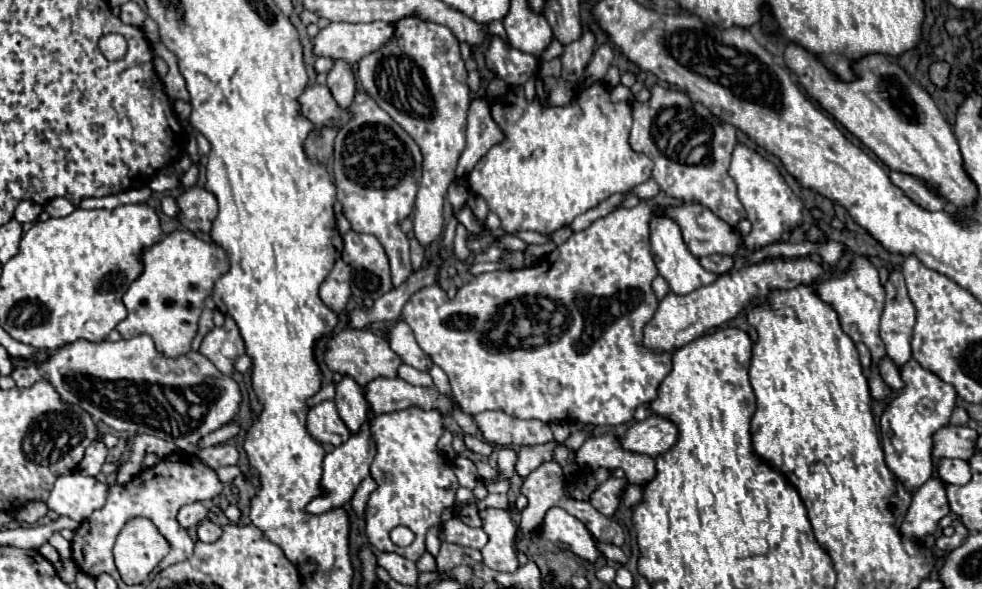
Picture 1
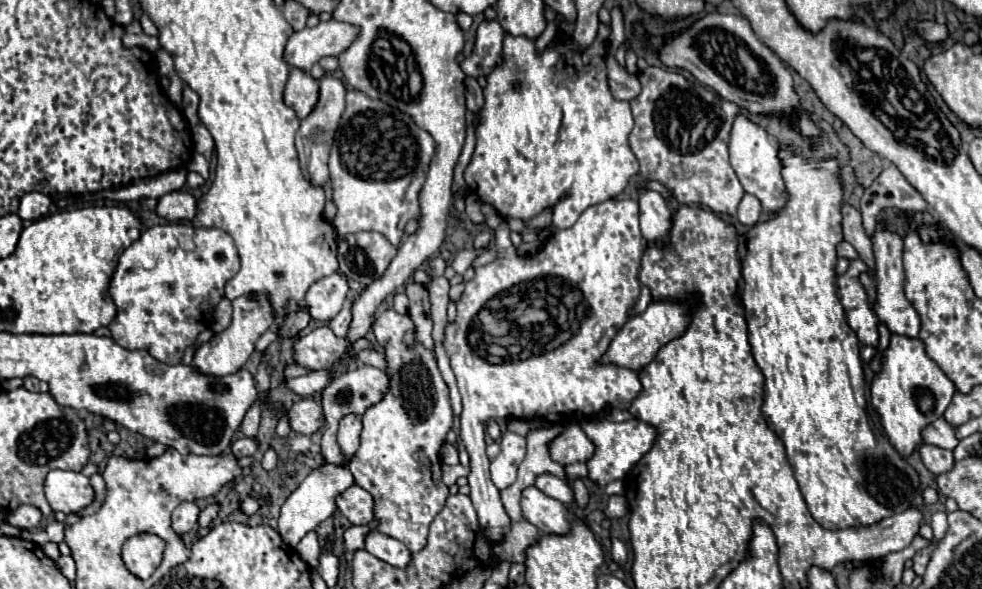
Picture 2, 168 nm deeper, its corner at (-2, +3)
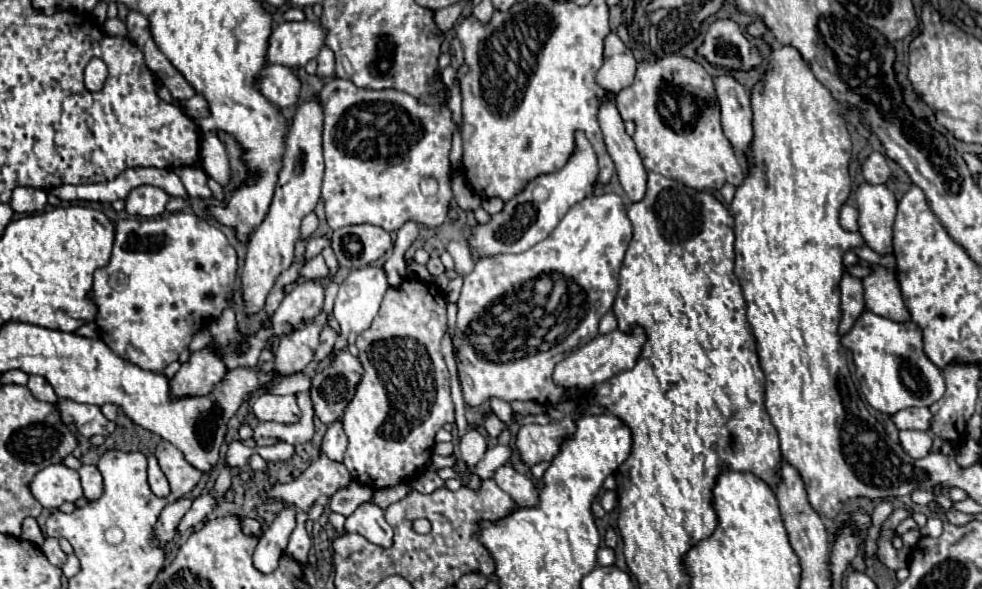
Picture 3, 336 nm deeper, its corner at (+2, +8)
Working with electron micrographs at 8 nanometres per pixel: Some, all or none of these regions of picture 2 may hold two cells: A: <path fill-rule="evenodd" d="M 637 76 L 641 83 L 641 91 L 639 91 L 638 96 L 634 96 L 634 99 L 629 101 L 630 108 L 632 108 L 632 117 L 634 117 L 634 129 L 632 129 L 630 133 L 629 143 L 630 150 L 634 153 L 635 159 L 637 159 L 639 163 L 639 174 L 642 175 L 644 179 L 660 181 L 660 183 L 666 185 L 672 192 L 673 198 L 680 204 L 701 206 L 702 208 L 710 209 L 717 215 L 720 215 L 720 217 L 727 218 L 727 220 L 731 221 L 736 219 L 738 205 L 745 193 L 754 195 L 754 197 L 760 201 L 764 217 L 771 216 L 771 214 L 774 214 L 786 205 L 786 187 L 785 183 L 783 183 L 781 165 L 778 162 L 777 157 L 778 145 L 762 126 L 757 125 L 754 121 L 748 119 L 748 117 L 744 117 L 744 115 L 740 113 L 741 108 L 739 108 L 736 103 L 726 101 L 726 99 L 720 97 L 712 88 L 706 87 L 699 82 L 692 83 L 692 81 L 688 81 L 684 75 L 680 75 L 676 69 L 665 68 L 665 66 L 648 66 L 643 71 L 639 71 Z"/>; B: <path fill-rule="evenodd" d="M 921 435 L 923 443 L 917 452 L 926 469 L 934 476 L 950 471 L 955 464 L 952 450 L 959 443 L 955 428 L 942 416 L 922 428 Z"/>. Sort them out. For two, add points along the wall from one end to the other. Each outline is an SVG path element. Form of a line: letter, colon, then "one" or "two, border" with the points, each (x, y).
A: two, border (739, 111), (731, 122), (727, 150), (728, 160), (745, 192)
B: two, border (923, 442), (928, 442), (951, 451)

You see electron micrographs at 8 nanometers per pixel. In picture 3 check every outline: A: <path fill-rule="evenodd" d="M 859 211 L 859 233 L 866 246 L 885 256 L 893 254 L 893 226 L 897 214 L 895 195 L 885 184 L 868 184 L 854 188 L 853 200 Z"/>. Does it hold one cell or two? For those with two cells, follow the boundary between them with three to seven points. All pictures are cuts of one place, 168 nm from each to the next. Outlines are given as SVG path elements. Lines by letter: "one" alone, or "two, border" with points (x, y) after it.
A: one

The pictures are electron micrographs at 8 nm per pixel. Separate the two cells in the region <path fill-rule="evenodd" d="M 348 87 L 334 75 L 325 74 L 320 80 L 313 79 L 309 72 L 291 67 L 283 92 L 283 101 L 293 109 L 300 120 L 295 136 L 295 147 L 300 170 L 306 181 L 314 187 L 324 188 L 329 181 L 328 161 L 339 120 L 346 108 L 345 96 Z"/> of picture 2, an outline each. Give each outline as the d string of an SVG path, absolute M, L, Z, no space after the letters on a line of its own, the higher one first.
M291 67L283 92L283 101L287 107L293 109L298 119L304 119L312 112L318 101L319 80L313 79L309 72Z
M325 74L319 80L319 93L316 106L306 118L300 120L295 136L295 147L299 159L300 170L306 181L314 187L324 188L329 181L328 161L339 120L346 108L345 96L348 87L344 81L334 75Z

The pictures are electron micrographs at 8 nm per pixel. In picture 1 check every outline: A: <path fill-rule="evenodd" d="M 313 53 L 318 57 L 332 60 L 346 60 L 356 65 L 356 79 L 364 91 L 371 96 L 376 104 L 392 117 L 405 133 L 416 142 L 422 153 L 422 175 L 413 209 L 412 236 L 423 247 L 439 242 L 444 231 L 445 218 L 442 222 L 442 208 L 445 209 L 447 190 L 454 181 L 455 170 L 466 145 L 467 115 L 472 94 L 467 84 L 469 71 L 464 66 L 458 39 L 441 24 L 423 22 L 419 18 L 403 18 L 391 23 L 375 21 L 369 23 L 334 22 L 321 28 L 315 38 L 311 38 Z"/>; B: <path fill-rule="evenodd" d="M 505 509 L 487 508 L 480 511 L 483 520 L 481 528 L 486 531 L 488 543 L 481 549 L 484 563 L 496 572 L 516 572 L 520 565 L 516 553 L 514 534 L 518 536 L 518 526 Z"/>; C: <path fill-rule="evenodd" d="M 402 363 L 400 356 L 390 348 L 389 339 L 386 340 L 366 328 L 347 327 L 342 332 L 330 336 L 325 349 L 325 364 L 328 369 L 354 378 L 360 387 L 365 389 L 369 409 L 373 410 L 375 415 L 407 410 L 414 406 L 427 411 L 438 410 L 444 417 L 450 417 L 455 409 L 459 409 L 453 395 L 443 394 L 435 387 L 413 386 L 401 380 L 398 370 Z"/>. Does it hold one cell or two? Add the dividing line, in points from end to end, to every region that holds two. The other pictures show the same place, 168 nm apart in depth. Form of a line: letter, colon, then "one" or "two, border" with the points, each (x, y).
A: two, border (394, 23), (394, 37), (379, 49), (368, 53), (357, 65)
B: one
C: two, border (398, 378), (376, 377), (365, 388)

